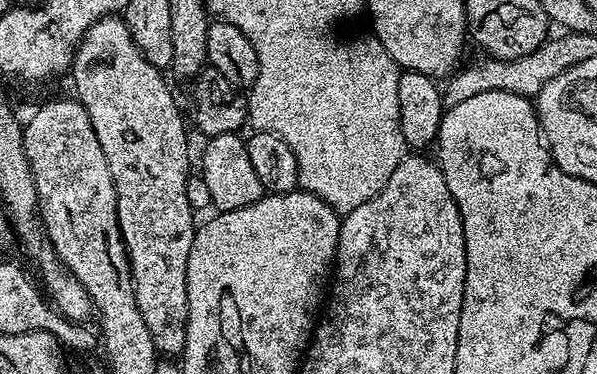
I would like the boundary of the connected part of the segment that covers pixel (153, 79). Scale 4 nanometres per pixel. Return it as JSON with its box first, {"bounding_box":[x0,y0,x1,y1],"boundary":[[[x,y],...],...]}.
{"bounding_box":[69,16,197,356],"boundary":[[[119,16],[101,18],[85,31],[75,48],[74,61],[69,69],[69,77],[75,81],[74,97],[85,108],[85,112],[89,112],[93,132],[97,132],[101,152],[105,152],[109,172],[113,176],[119,205],[117,220],[127,249],[131,275],[135,281],[137,308],[141,308],[141,316],[145,316],[145,325],[153,335],[156,351],[163,356],[179,356],[185,348],[187,335],[187,265],[189,252],[193,248],[197,221],[195,222],[196,215],[186,195],[186,182],[191,170],[191,154],[187,151],[187,130],[183,127],[179,106],[175,103],[163,74],[164,71],[160,67],[145,60],[129,32],[126,21]]]}

